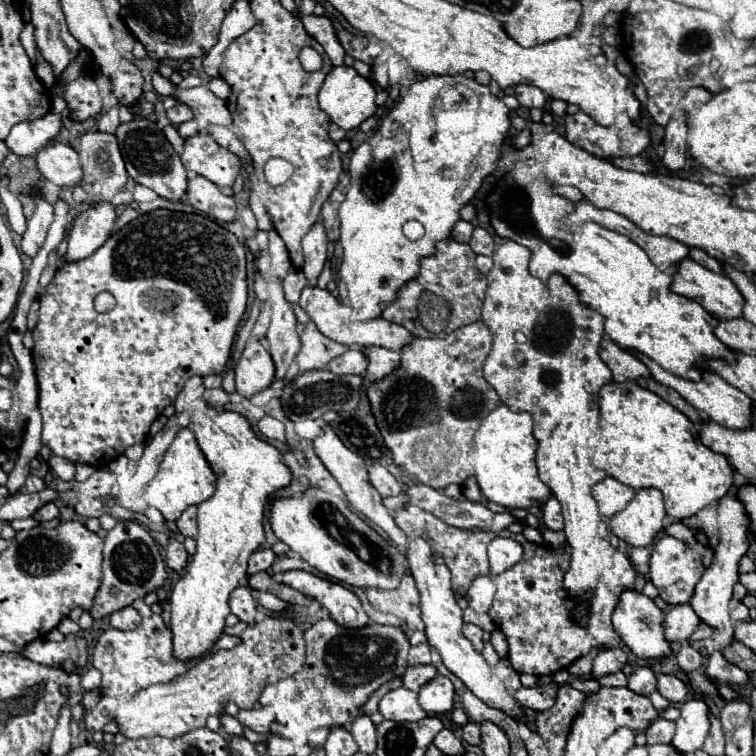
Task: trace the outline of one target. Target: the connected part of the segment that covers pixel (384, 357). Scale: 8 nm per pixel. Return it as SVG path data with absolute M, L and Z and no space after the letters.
M370 345L370 347L364 347L362 353L364 353L366 361L368 361L366 371L374 379L386 377L386 373L390 373L398 365L398 361L400 361L400 351L386 349L386 347L374 347L374 345Z

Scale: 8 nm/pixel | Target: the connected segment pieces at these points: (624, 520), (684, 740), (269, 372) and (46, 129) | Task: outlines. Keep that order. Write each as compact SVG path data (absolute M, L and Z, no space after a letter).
M636 489L630 503L610 517L610 531L632 547L650 545L664 527L664 501L658 489Z
M686 701L680 707L680 717L676 719L676 731L670 745L682 755L690 755L702 747L708 727L708 707L702 701Z
M250 339L234 367L234 375L236 391L242 397L250 397L266 389L274 379L274 363L270 353L256 339Z
M48 111L34 121L22 121L10 129L6 145L16 155L34 155L42 145L46 145L60 131L60 115Z

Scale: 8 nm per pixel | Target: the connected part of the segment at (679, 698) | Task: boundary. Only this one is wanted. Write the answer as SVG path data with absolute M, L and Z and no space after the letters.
M660 675L658 677L658 693L668 699L670 703L682 703L686 699L686 687L674 675Z

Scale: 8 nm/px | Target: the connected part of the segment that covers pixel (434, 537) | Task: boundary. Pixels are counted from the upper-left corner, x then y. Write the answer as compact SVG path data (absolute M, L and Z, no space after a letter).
M432 517L426 523L424 537L430 543L432 555L440 557L442 563L450 569L450 573L452 573L452 589L454 589L455 593L464 596L472 583L472 579L476 575L488 573L488 569L486 569L488 567L488 561L486 561L486 543L488 543L488 539L494 537L492 533L486 533L486 531L462 531L462 529L446 527L440 519Z

